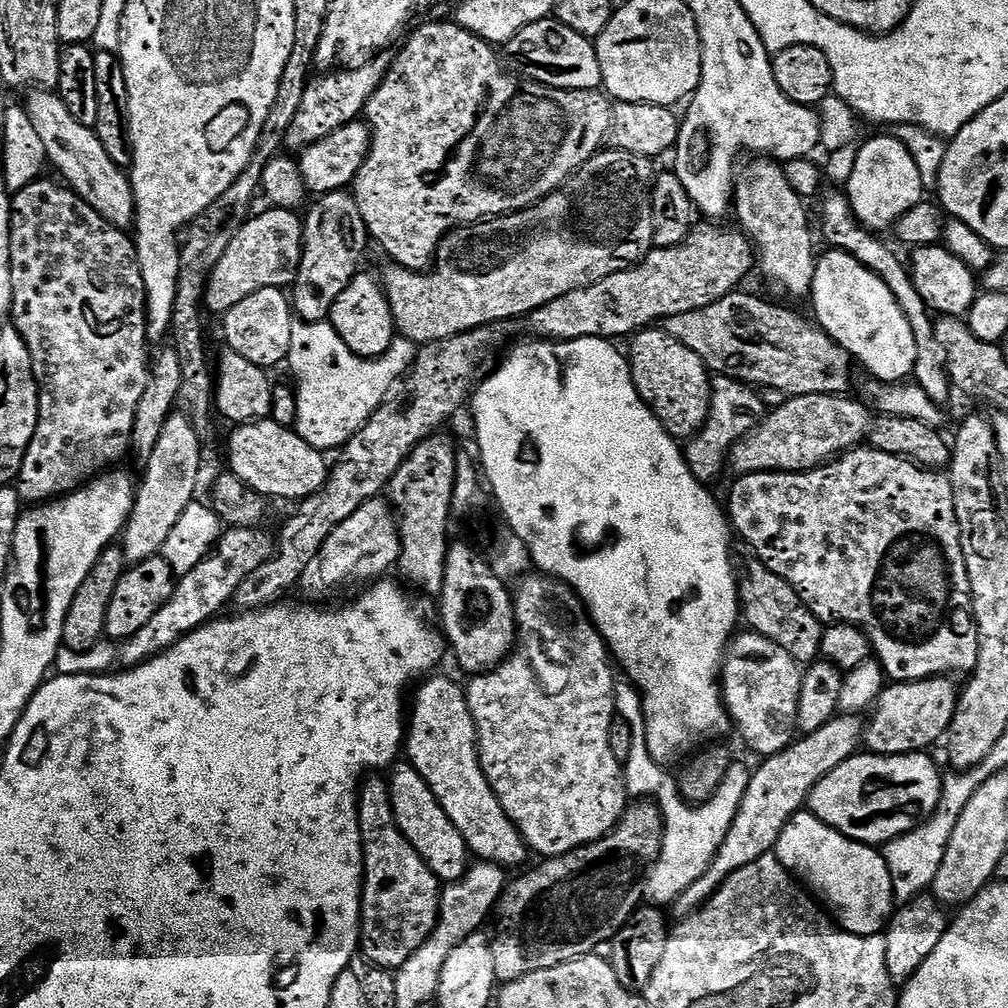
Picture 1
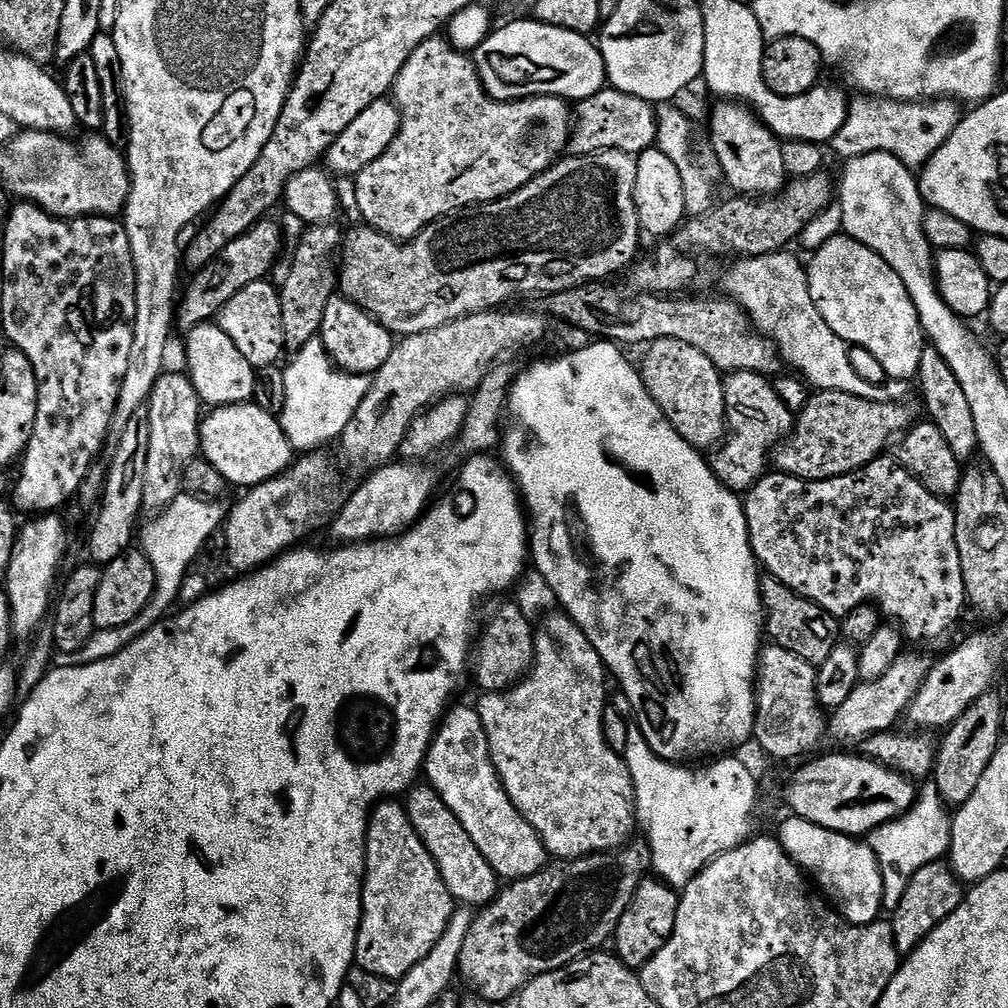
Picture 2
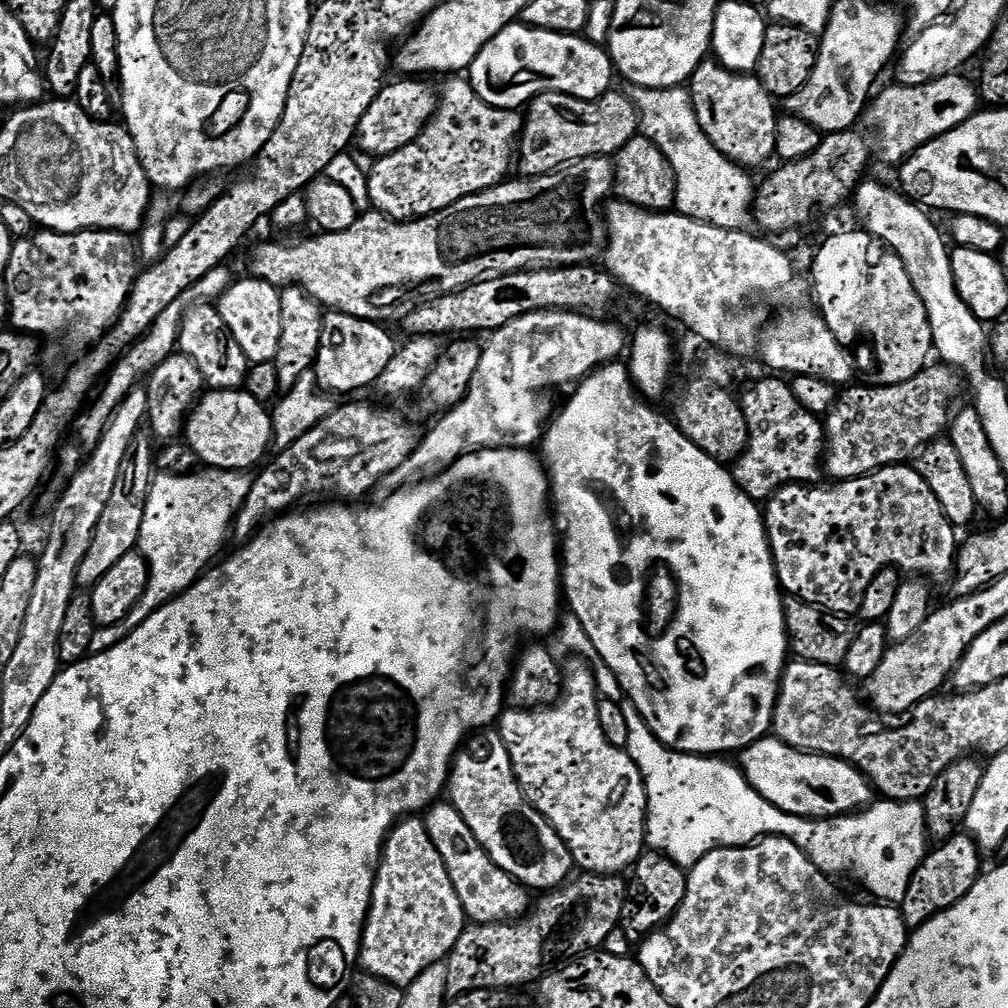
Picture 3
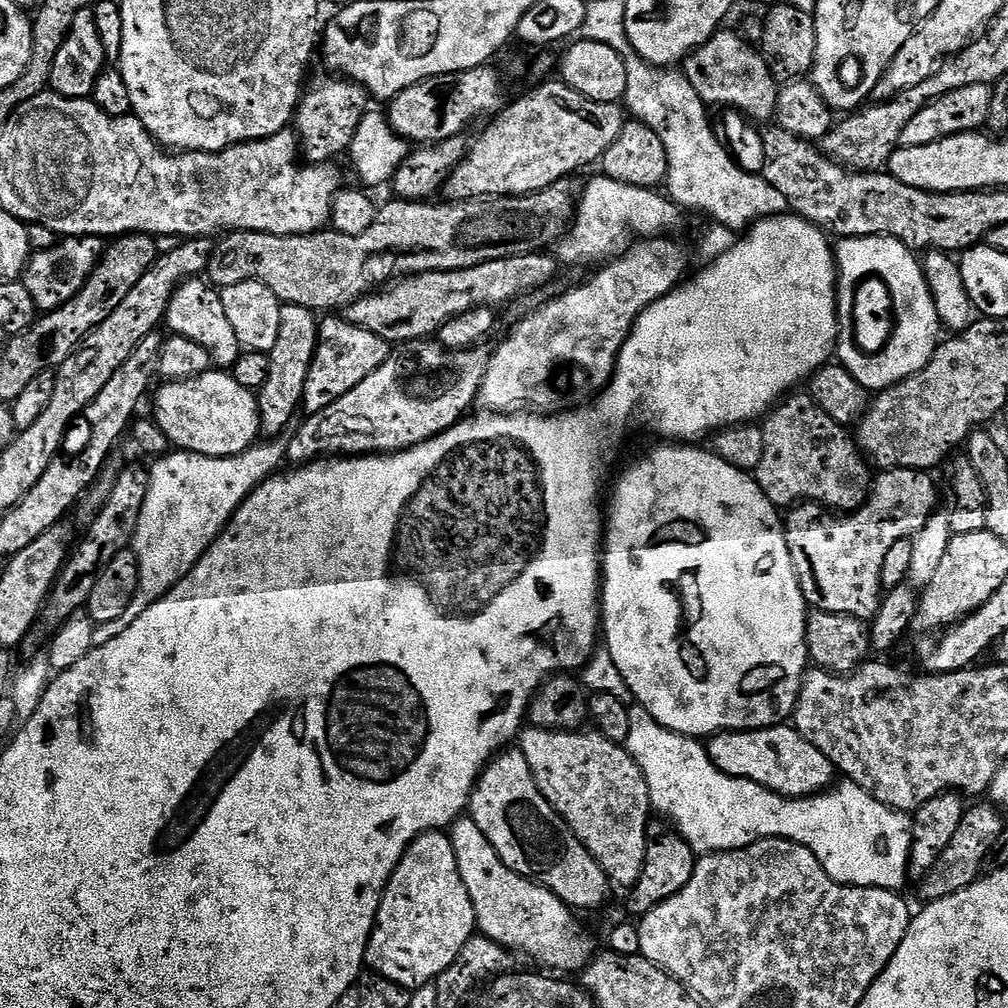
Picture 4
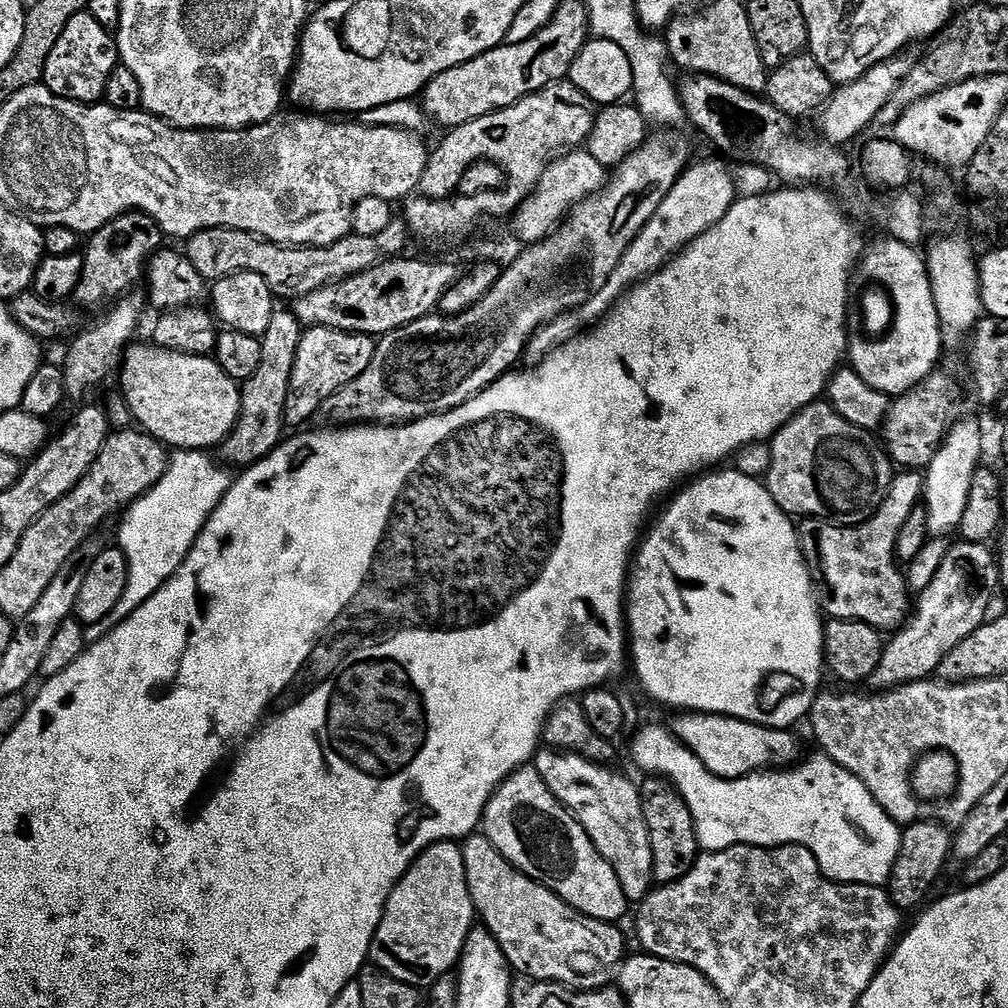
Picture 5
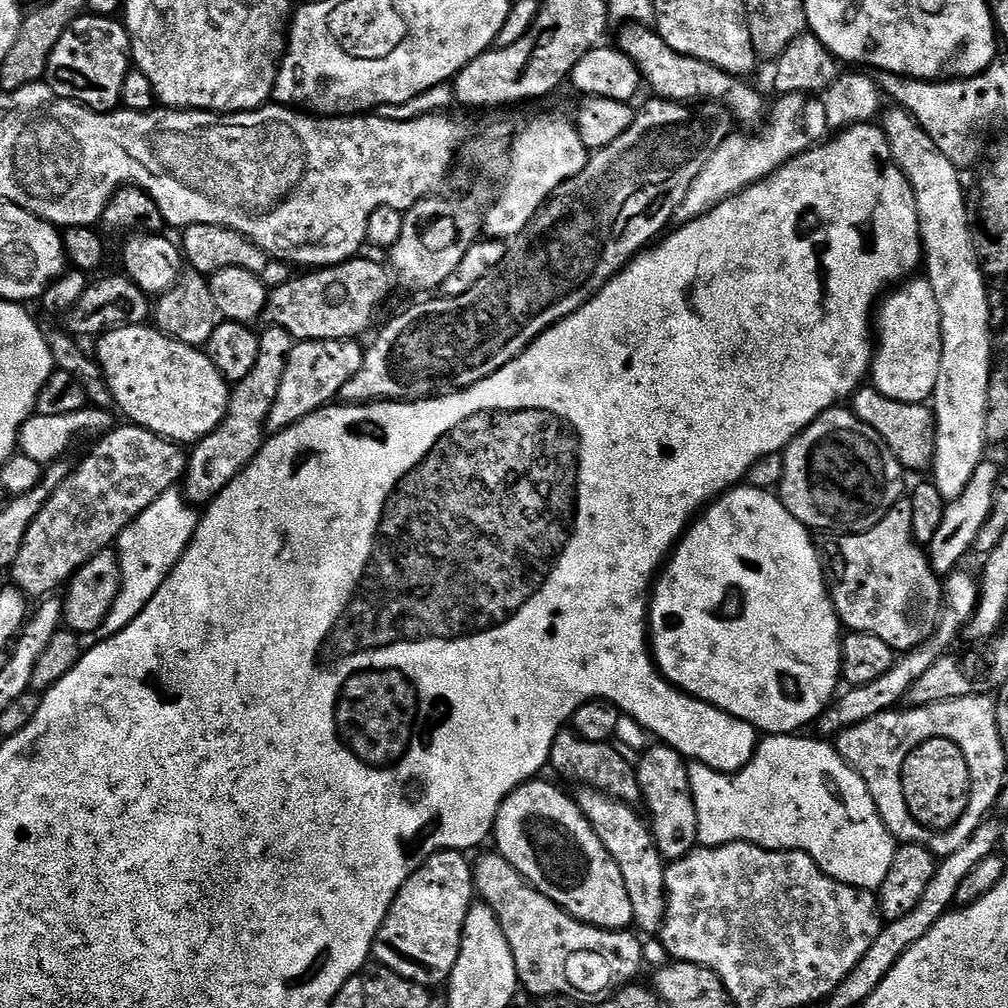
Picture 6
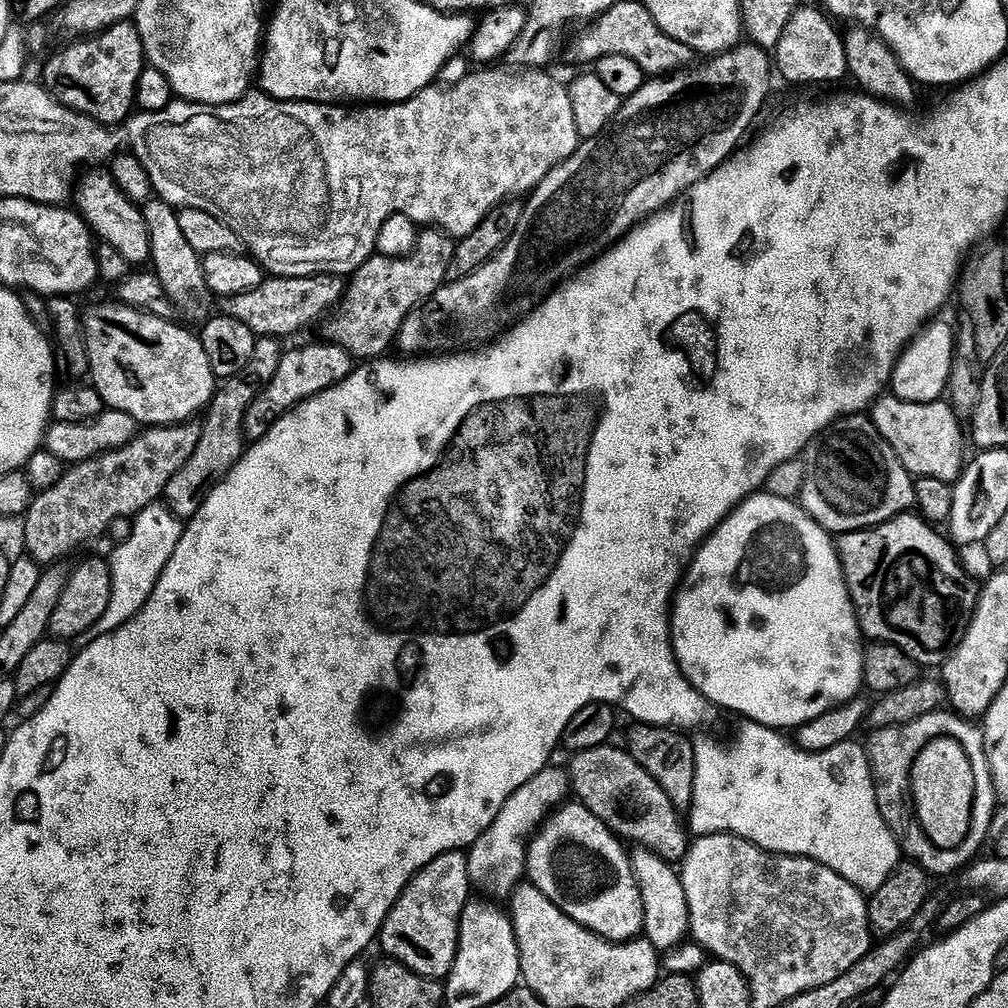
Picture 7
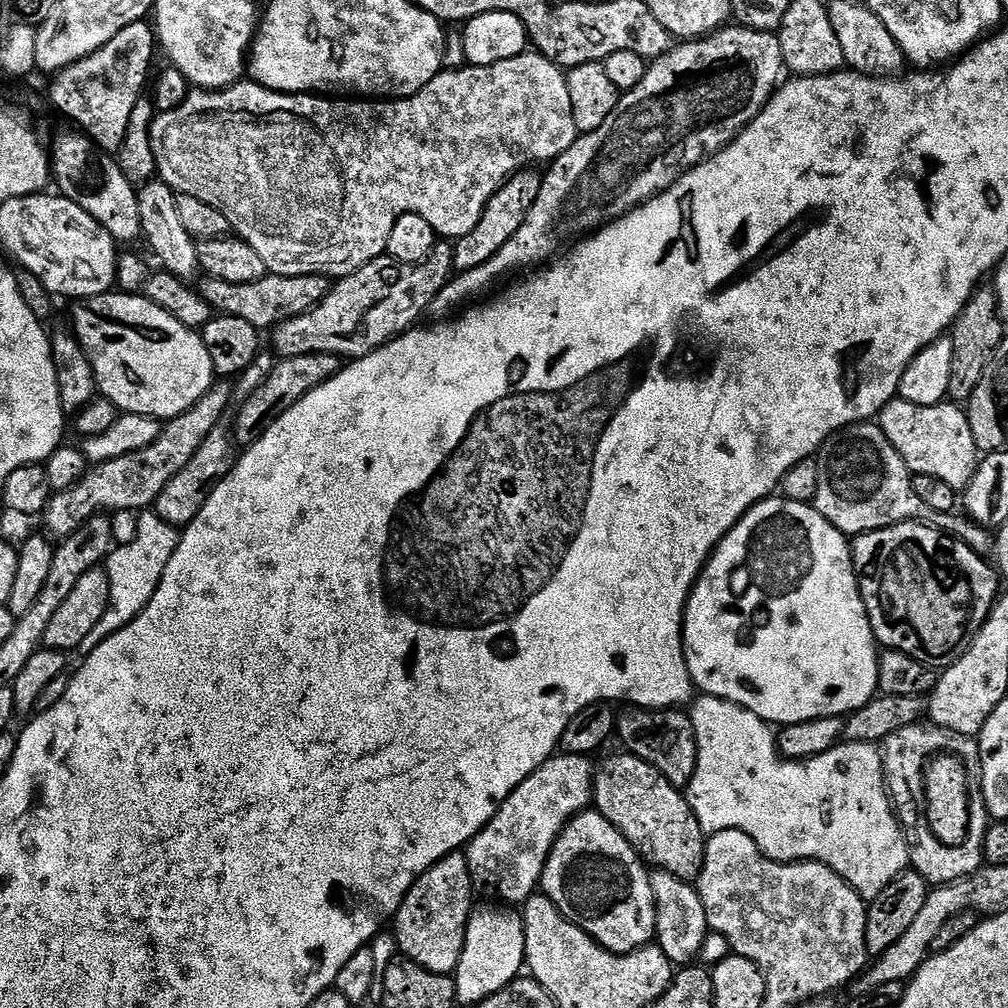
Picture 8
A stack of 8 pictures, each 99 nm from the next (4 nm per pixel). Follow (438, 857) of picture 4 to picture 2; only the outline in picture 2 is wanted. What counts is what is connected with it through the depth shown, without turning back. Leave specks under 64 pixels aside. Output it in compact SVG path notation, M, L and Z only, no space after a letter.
M385 798L372 809L368 817L366 834L366 866L364 867L364 909L360 919L360 929L356 939L355 963L372 975L384 976L388 980L399 981L406 975L442 938L454 911L454 901L442 874L430 858L430 850L418 838L408 817L407 807L399 799Z

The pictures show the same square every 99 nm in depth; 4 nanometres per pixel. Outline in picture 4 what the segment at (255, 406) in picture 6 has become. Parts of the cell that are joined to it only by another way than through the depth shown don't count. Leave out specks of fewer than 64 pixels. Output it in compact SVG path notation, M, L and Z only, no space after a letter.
M281 303L280 313L282 319L278 321L278 342L274 342L274 350L267 353L270 374L266 374L266 382L258 390L260 426L263 435L268 438L283 437L284 430L296 411L301 411L306 378L310 374L310 366L320 338L318 316L313 309Z

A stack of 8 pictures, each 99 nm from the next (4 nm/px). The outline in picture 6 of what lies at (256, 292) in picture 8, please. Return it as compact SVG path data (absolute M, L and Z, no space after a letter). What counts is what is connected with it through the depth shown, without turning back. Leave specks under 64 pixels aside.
M353 258L342 264L305 271L305 276L293 275L268 293L263 319L271 327L285 328L293 341L356 340L376 320L384 299L394 288L394 276L376 260Z

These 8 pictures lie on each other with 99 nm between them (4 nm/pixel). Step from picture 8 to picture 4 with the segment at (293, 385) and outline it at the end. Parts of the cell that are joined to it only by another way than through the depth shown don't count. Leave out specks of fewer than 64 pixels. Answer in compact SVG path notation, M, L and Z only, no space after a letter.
M337 318L337 320L319 321L320 338L316 345L316 353L310 366L310 374L306 378L306 390L302 408L305 413L315 414L326 410L342 394L350 394L362 378L370 378L382 362L386 362L390 345L387 340L378 338L378 334L370 334L370 330L362 330L362 326L354 326L348 320Z

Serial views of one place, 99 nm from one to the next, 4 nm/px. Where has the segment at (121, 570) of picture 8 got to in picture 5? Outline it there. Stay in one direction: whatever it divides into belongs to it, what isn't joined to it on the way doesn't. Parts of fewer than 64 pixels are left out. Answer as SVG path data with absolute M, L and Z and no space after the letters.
M204 450L173 451L166 474L162 474L160 481L123 513L118 546L128 563L126 591L118 606L114 606L102 622L85 627L85 645L97 644L103 636L113 632L130 613L142 606L142 602L149 600L188 557L188 551L194 546L204 524L212 517L212 511L220 505L234 481L231 475L228 477L227 467L208 456L211 455Z

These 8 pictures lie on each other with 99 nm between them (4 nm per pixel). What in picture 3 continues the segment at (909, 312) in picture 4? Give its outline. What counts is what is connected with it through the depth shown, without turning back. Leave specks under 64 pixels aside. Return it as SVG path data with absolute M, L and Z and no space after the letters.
M863 230L828 236L825 241L816 252L812 276L816 280L824 280L820 284L821 292L817 294L815 303L832 331L844 330L843 333L848 334L852 329L862 330L870 326L878 334L880 349L874 353L874 359L880 363L880 384L906 382L906 378L914 378L914 374L929 367L928 355L931 357L934 352L930 318L926 314L926 306L922 306L922 298L918 296L914 282L910 282L910 274L906 272L902 258L898 258L891 248L887 248L883 242Z

